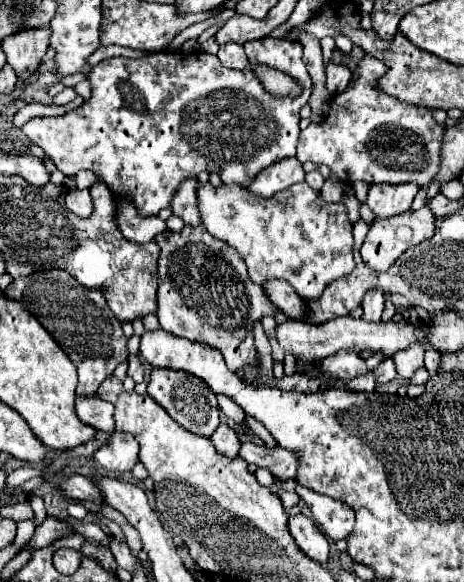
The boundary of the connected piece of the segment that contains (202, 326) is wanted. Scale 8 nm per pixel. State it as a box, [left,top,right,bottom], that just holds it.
[154,225,276,371]

